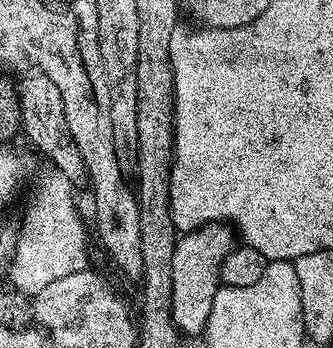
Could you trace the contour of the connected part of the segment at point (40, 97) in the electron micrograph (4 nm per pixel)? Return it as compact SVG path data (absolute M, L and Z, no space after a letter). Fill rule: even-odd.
M32 69L21 83L18 83L19 99L21 103L22 135L29 139L46 158L51 166L60 171L72 182L73 188L85 186L88 174L84 168L82 157L72 143L72 138L66 125L66 109L62 109L62 93L58 93L58 85L50 81L42 72Z

